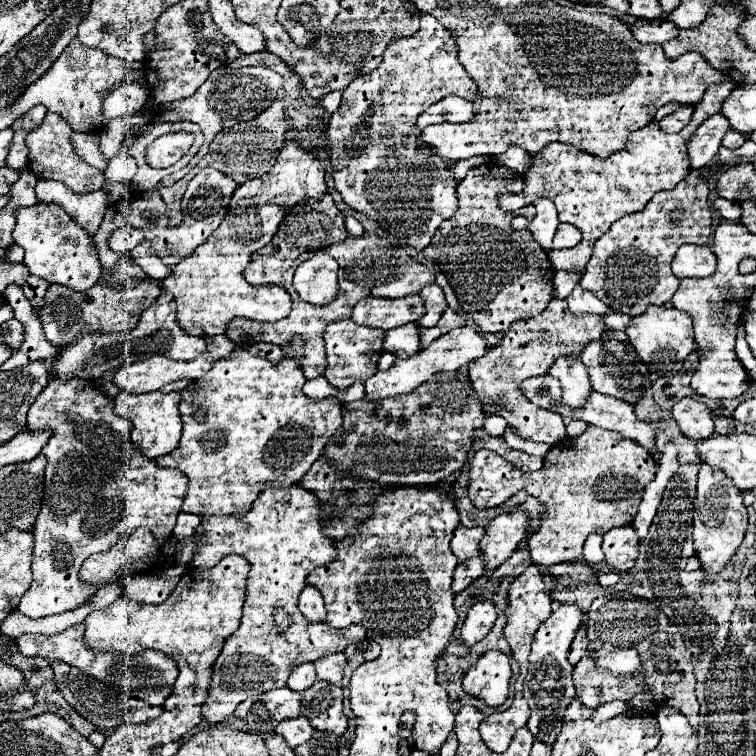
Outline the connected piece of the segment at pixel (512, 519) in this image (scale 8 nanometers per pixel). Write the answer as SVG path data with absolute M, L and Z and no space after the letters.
M513 508L505 514L499 514L485 526L485 536L481 538L481 552L485 554L487 570L497 568L511 556L511 552L525 538L527 522L527 510Z

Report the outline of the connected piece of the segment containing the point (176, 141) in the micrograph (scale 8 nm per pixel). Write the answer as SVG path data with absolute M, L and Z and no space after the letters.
M171 132L157 138L147 148L147 162L153 168L165 168L175 164L193 144L193 134L189 132Z

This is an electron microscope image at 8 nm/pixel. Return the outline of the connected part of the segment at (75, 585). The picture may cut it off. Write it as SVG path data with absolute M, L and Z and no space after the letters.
M51 376L49 384L41 390L27 412L25 430L51 430L51 438L41 450L49 462L45 470L43 506L33 526L33 582L19 602L21 614L29 618L45 618L75 610L93 596L95 586L79 578L81 564L93 552L112 547L119 536L133 532L135 520L143 520L143 526L153 532L157 546L167 542L177 522L177 514L181 512L183 496L187 494L187 476L181 470L159 468L153 460L143 456L131 442L131 424L123 416L115 414L113 400L97 390L97 384L89 380L61 380Z

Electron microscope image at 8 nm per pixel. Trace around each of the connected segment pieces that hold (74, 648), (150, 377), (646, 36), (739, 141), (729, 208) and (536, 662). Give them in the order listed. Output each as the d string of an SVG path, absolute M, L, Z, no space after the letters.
M81 622L59 634L53 634L53 636L23 634L23 636L15 638L15 644L17 644L19 652L25 656L39 656L49 662L61 660L65 664L71 664L71 666L83 670L91 678L101 680L107 686L113 686L119 692L139 698L151 706L159 706L167 700L167 696L173 690L175 678L177 678L177 664L167 654L163 654L159 650L143 650L135 656L129 656L129 654L115 654L115 652L105 652L105 650L91 650L91 648L87 648L83 634L85 634L85 624Z
M215 336L215 342L209 342L207 348L203 350L203 354L199 354L199 358L195 360L171 360L165 356L153 356L147 360L139 360L127 366L121 366L115 374L115 384L119 386L119 390L127 390L131 394L141 394L141 392L151 392L151 390L159 390L163 384L179 380L179 378L189 378L190 381L201 378L207 370L211 370L211 366L215 364L215 360L229 356L231 350L235 350L235 346L231 344L231 340L227 336Z
M639 18L631 26L631 32L635 34L635 38L641 44L663 44L663 42L675 38L679 30L677 30L677 26L673 22L663 20L663 18L657 18L657 20Z
M727 130L727 134L723 136L723 146L725 148L739 148L739 146L743 146L745 140L747 140L747 136L743 136L735 130Z
M715 198L713 200L713 206L715 210L727 218L727 220L733 220L733 222L739 222L739 216L741 216L741 206L737 202L729 202L725 198Z
M561 604L551 616L541 624L541 628L535 632L533 644L531 644L531 656L529 656L529 672L523 682L523 698L527 700L529 708L533 710L527 728L535 736L535 740L541 740L545 744L553 744L563 722L563 714L571 700L575 698L575 686L573 686L573 666L567 662L569 646L573 642L575 632L581 626L583 612L575 604Z

